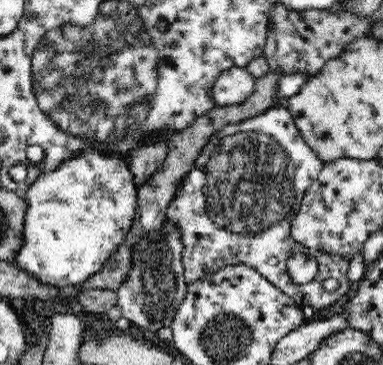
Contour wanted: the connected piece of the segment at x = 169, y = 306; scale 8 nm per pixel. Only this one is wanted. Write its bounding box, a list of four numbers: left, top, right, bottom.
[114,220,188,334]

